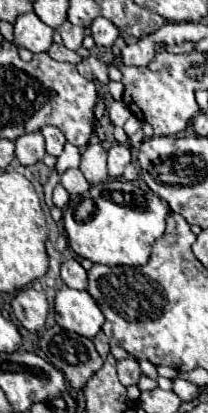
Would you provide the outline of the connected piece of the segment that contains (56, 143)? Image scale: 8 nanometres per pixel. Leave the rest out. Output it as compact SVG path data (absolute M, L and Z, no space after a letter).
M45 126L45 128L41 128L41 134L47 140L47 152L51 156L59 156L63 152L65 142L67 142L65 136L63 136L63 132L57 126Z

